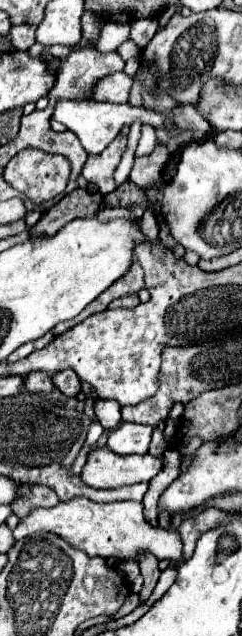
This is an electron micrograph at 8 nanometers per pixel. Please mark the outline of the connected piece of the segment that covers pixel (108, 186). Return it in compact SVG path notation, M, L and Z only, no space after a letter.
M117 136L117 140L113 140L101 154L89 156L85 166L83 166L85 180L93 182L103 196L117 188L117 184L113 180L113 172L115 172L119 160L121 160L125 144L127 144L127 140Z

